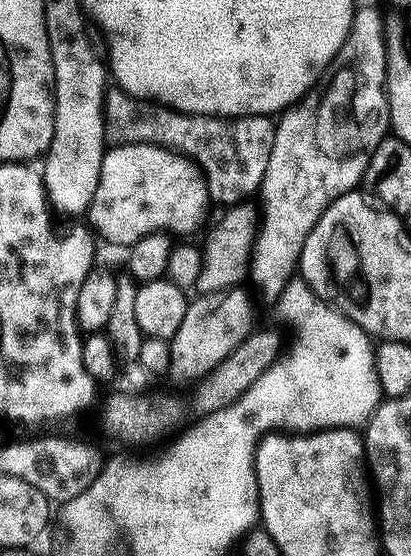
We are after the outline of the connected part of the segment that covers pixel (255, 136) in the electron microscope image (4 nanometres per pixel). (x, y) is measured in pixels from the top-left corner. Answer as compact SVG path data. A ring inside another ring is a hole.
M114 85L107 90L104 104L106 116L106 142L123 147L129 143L147 143L177 151L197 163L199 171L206 177L206 188L211 200L216 204L235 205L249 200L250 194L257 192L264 181L264 169L268 169L268 157L272 157L275 120L268 115L239 115L223 117L220 115L193 115L187 111L177 111L162 103L135 99L133 95Z

